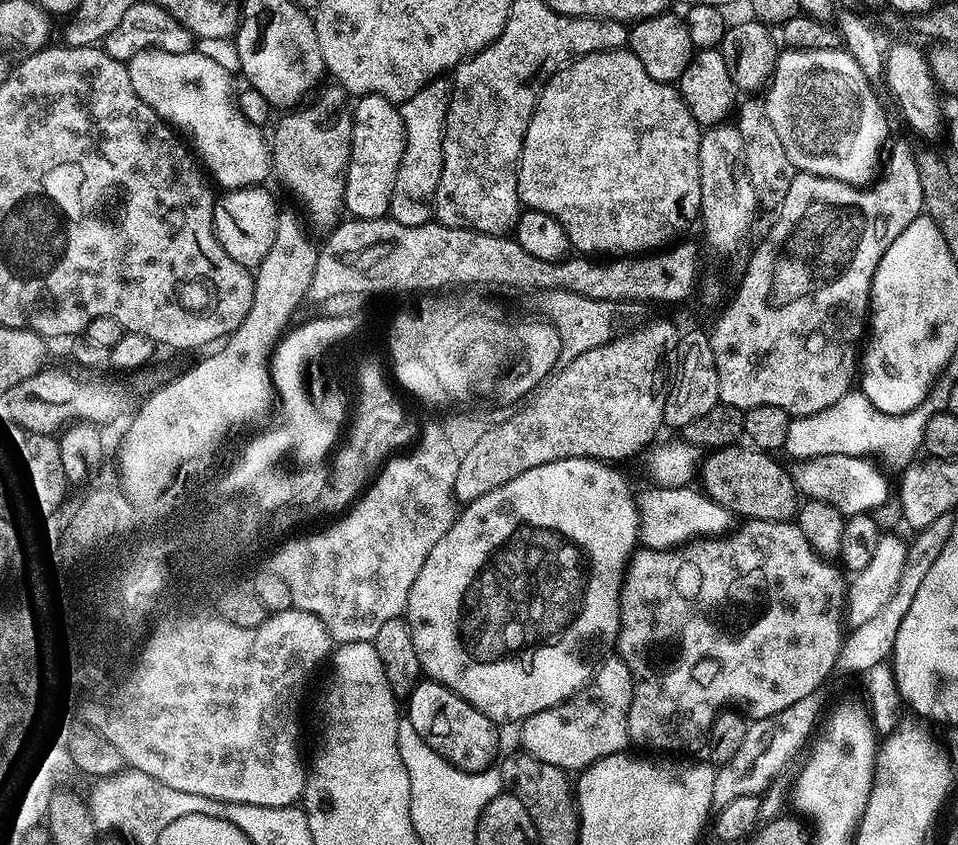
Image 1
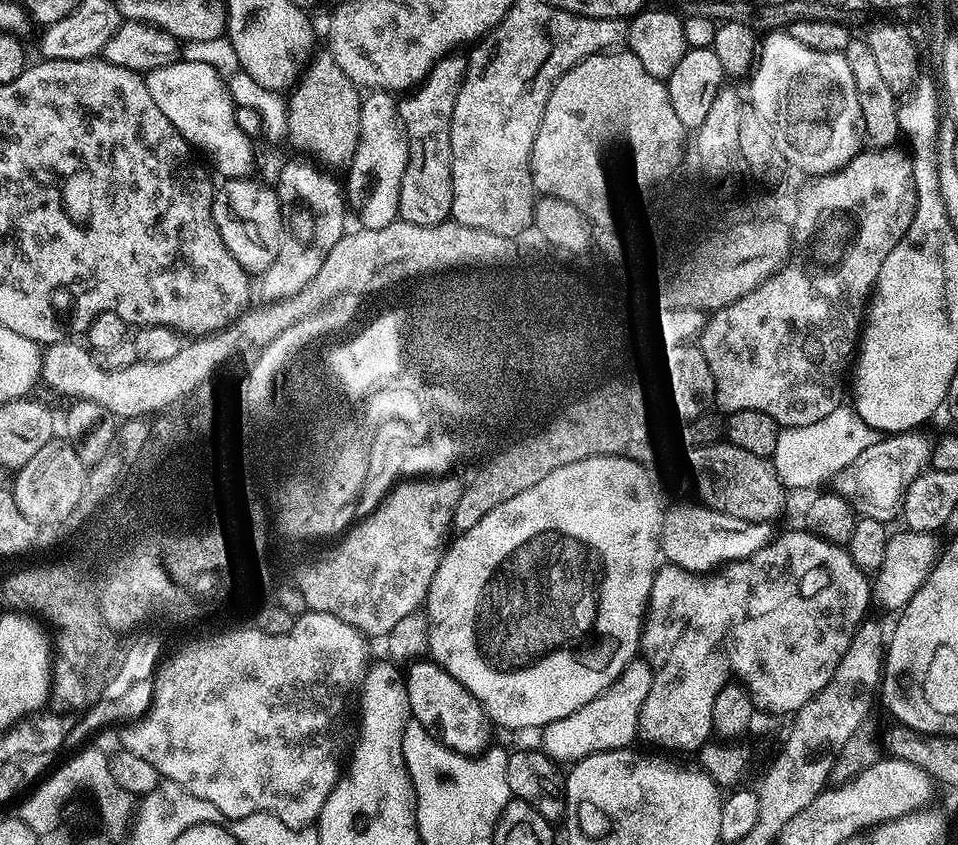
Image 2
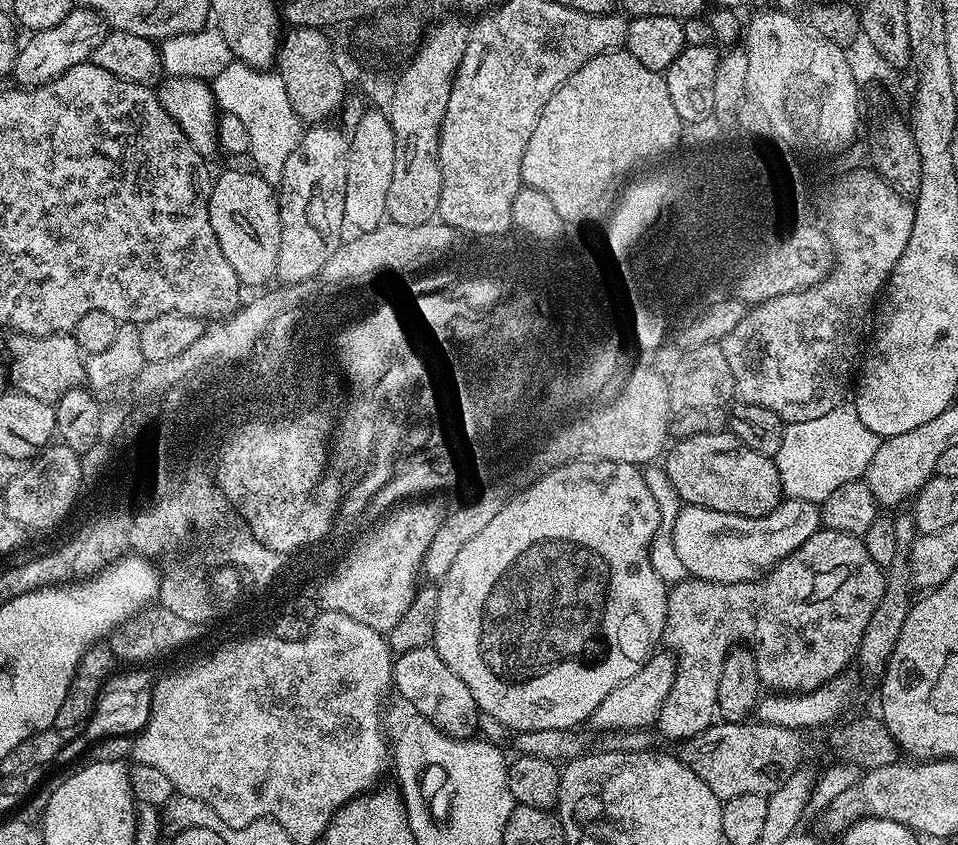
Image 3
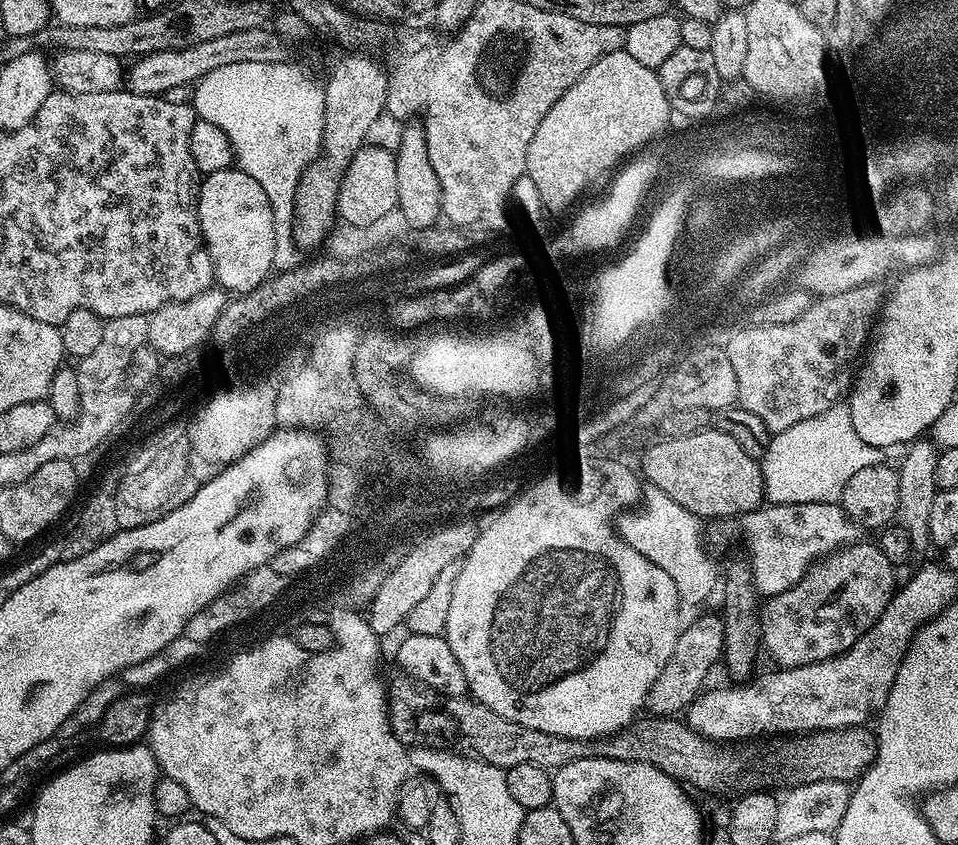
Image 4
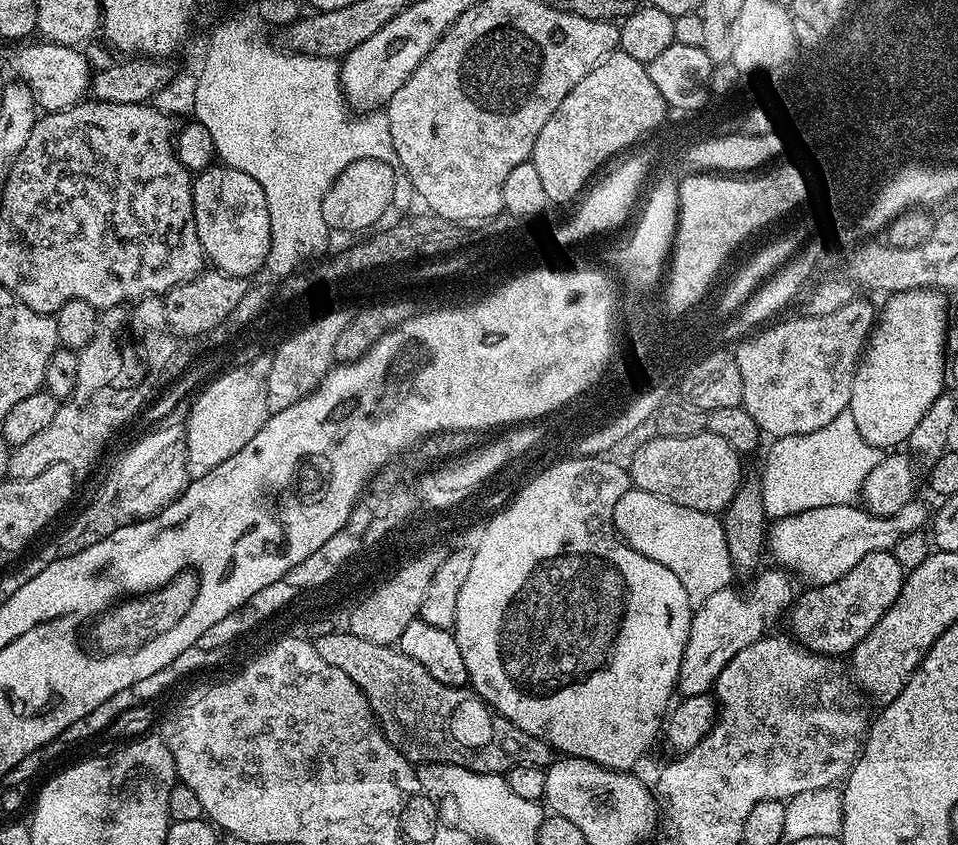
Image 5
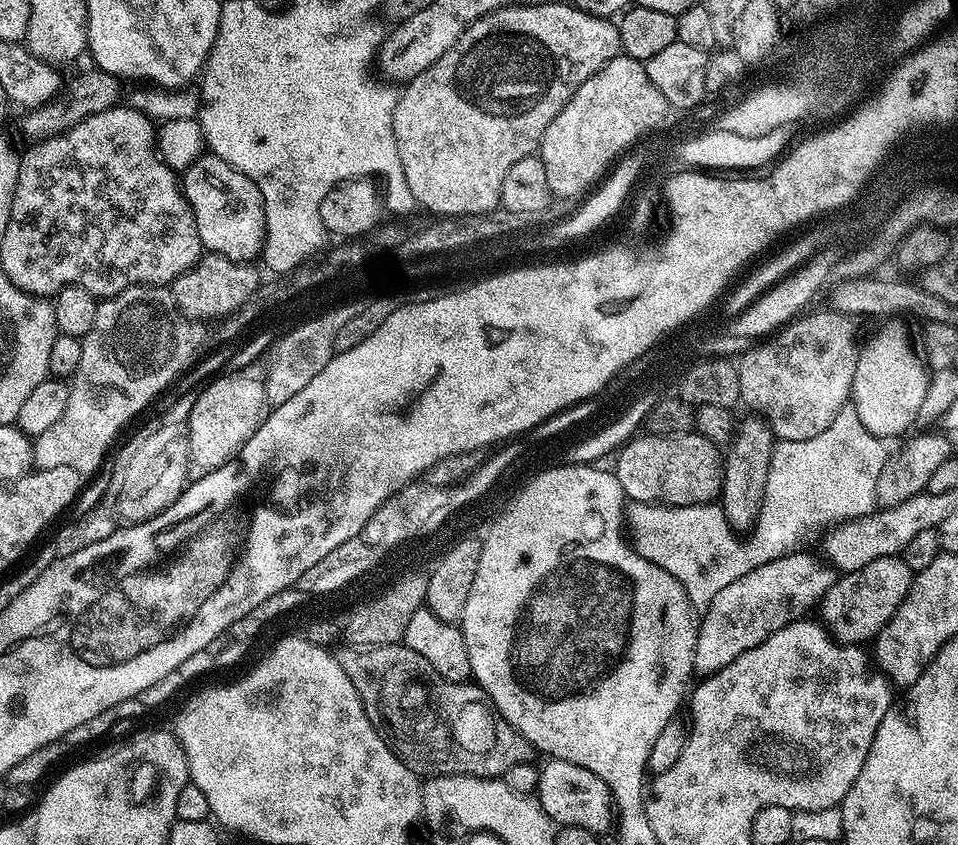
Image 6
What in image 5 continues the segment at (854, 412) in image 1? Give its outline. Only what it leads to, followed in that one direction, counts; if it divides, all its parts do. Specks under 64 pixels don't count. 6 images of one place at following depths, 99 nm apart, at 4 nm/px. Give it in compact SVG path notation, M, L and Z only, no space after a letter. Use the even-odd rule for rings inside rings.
M849 411L838 414L832 422L822 426L822 430L814 430L801 436L782 436L771 441L772 449L764 460L764 515L768 518L793 516L806 510L814 510L822 506L838 506L853 503L859 497L860 488L864 485L866 474L878 466L882 458L881 449L870 446L862 434L858 434L858 426L854 426L854 418Z

